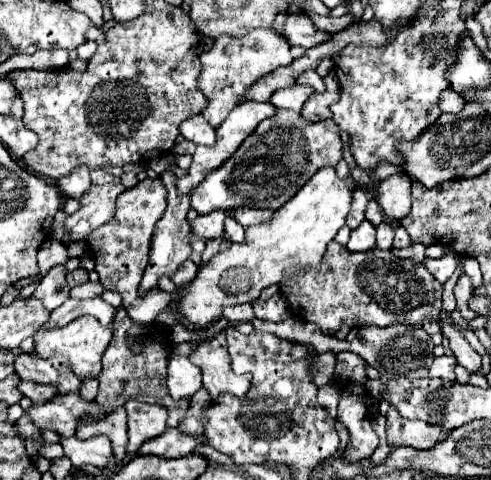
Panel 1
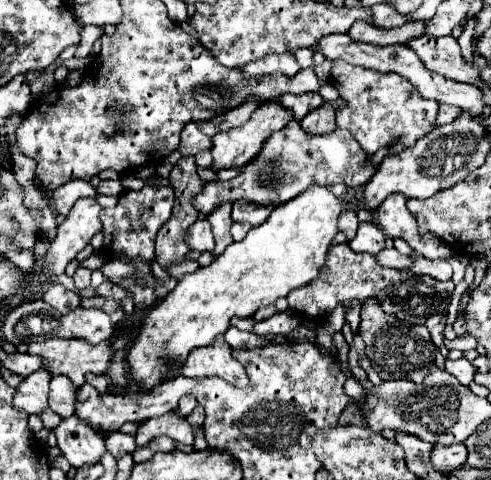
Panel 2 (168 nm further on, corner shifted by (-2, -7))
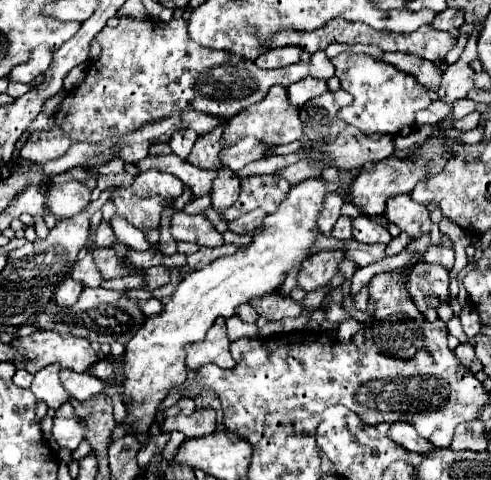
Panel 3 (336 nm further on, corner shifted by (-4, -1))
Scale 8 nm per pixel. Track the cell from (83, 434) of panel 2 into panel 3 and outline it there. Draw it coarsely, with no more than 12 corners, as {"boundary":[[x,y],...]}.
{"boundary":[[70,402],[54,416],[54,440],[76,450],[84,440],[86,424]]}

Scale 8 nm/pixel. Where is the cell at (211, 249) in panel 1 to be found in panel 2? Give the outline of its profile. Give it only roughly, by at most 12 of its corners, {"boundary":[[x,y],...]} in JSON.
{"boundary":[[222,204],[208,216],[216,240],[214,256],[234,242],[230,234],[232,204]]}

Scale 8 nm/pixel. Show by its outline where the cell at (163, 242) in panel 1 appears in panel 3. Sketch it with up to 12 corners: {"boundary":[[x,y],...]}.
{"boundary":[[220,130],[202,134],[188,162],[202,170],[220,168]]}

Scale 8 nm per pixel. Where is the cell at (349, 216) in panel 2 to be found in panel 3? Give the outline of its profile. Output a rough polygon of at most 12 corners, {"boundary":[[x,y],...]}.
{"boundary":[[340,216],[332,236],[352,238],[352,218]]}

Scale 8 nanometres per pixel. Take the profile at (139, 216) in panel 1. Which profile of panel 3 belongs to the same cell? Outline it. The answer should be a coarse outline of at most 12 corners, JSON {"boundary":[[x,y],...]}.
{"boundary":[[158,170],[138,174],[110,198],[116,214],[148,234],[184,184]]}

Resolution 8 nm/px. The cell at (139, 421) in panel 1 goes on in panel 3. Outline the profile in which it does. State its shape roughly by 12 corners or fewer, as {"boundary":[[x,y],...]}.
{"boundary":[[198,408],[192,416],[170,416],[166,432],[198,438],[216,430],[214,410]]}

